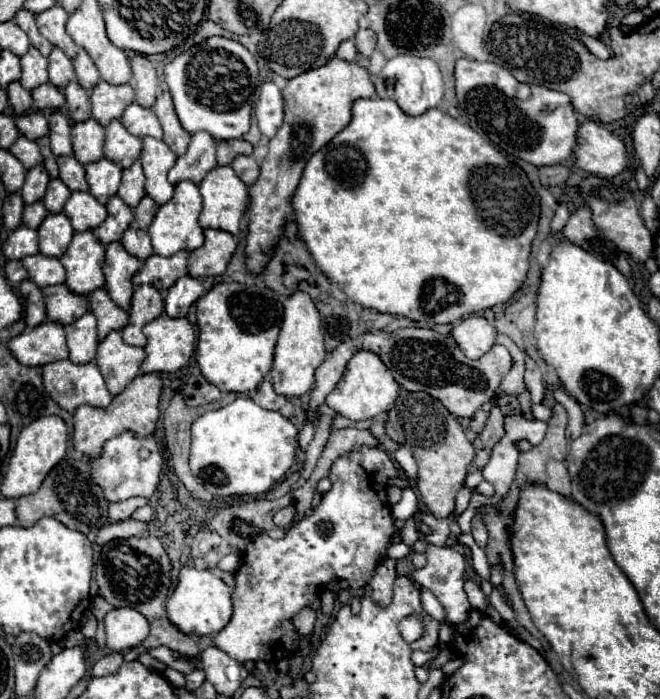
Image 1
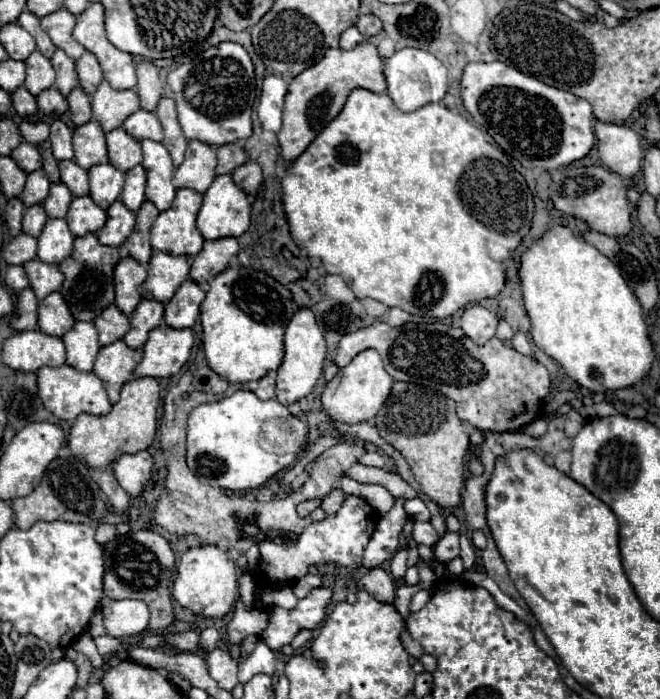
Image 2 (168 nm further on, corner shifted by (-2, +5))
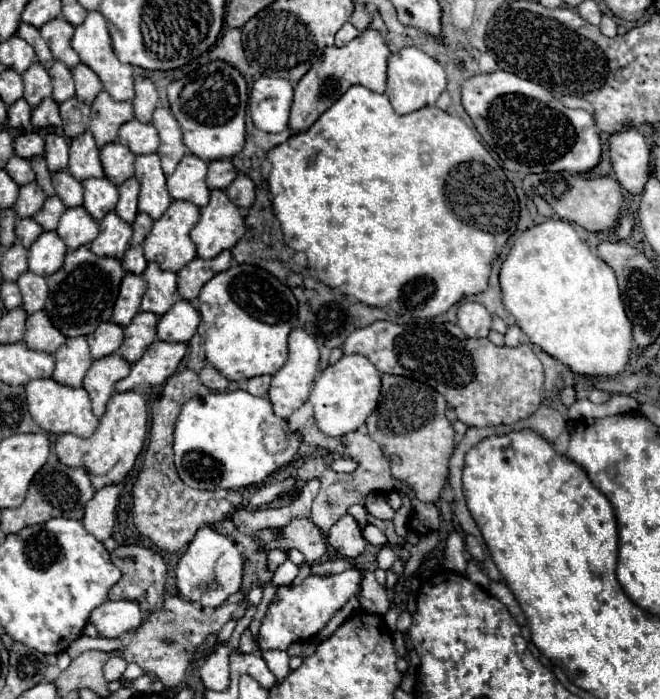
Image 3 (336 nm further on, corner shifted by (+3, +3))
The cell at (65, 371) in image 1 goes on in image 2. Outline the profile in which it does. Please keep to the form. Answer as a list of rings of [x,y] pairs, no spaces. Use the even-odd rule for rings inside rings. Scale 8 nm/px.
[[[69,365],[43,367],[37,371],[37,387],[45,409],[63,421],[73,421],[81,413],[107,415],[111,411],[111,403],[107,399],[103,383],[95,373],[81,373]]]

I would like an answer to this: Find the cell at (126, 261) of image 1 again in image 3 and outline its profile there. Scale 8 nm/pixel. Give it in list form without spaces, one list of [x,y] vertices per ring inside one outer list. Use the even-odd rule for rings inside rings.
[[[126,273],[120,283],[120,293],[114,305],[112,321],[126,327],[132,321],[132,317],[140,311],[140,299],[144,291],[146,291],[146,281],[142,279],[142,275]]]

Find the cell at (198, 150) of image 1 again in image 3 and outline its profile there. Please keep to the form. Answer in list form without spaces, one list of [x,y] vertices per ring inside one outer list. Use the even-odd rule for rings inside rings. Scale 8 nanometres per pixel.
[[[188,153],[178,163],[176,171],[168,177],[168,191],[172,199],[192,201],[198,207],[208,203],[210,189],[206,185],[206,161]]]

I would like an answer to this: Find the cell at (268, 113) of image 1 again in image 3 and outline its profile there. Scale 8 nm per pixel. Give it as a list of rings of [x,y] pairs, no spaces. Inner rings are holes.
[[[260,77],[250,93],[250,117],[254,125],[268,133],[282,133],[288,127],[292,105],[292,83],[286,79]]]

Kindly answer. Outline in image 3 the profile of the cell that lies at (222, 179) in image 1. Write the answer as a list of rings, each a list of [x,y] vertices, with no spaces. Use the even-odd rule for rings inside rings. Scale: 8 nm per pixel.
[[[212,191],[210,203],[200,209],[200,221],[190,231],[190,237],[198,247],[198,257],[212,259],[220,251],[232,249],[244,231],[240,209],[230,203],[224,191]]]

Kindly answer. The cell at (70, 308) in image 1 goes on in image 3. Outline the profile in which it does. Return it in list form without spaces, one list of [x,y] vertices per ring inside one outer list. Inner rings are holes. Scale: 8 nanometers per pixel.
[[[36,311],[26,321],[24,341],[30,349],[54,353],[66,341],[66,337],[50,323],[50,317],[46,315],[46,311]]]

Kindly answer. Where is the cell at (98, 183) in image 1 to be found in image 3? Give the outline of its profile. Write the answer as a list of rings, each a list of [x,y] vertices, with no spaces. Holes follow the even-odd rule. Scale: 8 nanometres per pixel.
[[[92,177],[84,181],[84,209],[100,221],[118,203],[118,189],[108,177]]]

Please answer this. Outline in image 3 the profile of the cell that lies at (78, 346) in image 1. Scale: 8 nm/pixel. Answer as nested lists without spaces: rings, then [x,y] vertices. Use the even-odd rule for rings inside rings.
[[[86,337],[66,339],[66,343],[54,353],[54,359],[56,359],[56,369],[52,377],[58,383],[80,387],[88,367],[92,365],[92,355]]]

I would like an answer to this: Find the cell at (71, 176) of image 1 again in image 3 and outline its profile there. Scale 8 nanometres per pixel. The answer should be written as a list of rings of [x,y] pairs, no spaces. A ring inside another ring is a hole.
[[[68,171],[52,173],[52,185],[62,203],[66,203],[66,207],[82,205],[82,183],[74,179]]]

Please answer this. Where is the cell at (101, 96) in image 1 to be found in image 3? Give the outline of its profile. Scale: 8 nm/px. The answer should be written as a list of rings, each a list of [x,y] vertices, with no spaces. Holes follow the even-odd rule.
[[[106,91],[98,93],[90,109],[90,131],[94,133],[98,147],[116,141],[120,125],[134,117],[130,101],[114,101]]]

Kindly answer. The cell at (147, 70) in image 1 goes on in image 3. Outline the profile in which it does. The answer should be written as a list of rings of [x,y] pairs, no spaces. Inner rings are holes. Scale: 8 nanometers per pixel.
[[[142,75],[134,77],[134,91],[136,91],[136,97],[134,97],[132,105],[134,105],[136,119],[142,123],[150,123],[152,113],[154,113],[156,103],[158,103],[158,91],[156,91],[154,83]]]

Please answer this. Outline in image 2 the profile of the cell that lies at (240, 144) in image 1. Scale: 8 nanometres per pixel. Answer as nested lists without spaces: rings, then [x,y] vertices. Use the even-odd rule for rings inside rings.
[[[239,143],[217,147],[217,175],[231,175],[247,161],[247,155]]]

